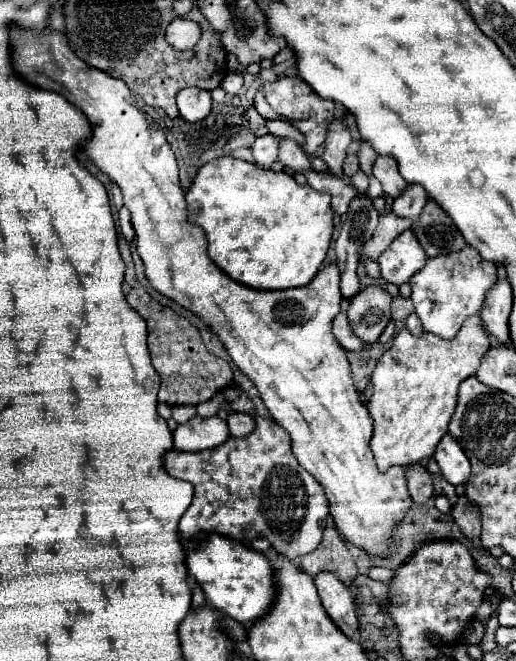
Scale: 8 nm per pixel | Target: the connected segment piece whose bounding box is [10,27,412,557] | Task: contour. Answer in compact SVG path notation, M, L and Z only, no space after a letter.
M12 27L10 47L12 67L20 79L34 87L64 95L86 115L92 135L86 143L82 143L82 149L92 163L122 189L124 207L130 211L132 227L136 231L136 247L140 245L140 257L144 261L150 285L158 293L174 299L178 305L198 315L218 335L236 367L256 385L272 419L288 431L298 463L324 487L326 497L330 499L330 515L340 535L372 557L386 557L388 547L392 545L392 531L404 519L412 499L408 495L404 467L390 467L388 473L380 473L374 463L374 455L370 451L372 417L354 387L346 351L332 333L332 319L340 313L342 301L338 267L328 265L318 271L310 285L286 291L254 291L226 277L226 273L222 273L206 253L204 231L188 221L174 151L170 149L158 123L138 107L126 83L86 65L68 47L66 37L50 27L42 31Z

